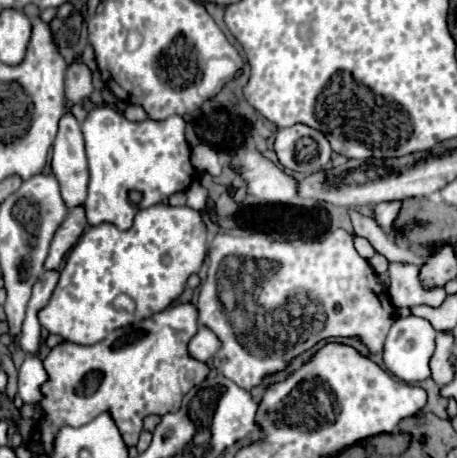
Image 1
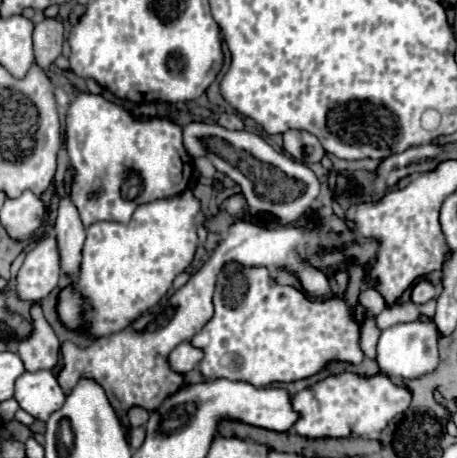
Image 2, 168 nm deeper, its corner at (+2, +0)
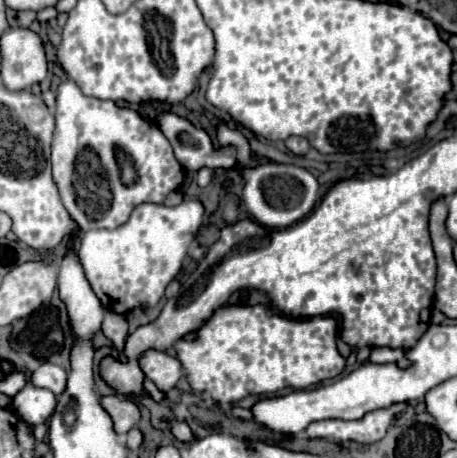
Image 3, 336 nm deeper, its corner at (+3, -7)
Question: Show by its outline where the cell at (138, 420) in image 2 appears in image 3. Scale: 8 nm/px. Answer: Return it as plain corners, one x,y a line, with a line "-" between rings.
105,396
105,398
101,398
101,404
109,412
109,416
113,418
117,434
127,434
141,418
141,412
139,412
137,404
127,400
127,398

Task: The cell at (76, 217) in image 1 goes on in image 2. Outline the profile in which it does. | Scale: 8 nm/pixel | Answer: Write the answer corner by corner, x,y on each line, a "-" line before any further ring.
46,237
26,253
14,281
14,295
20,301
42,301
58,285
60,257
54,237

